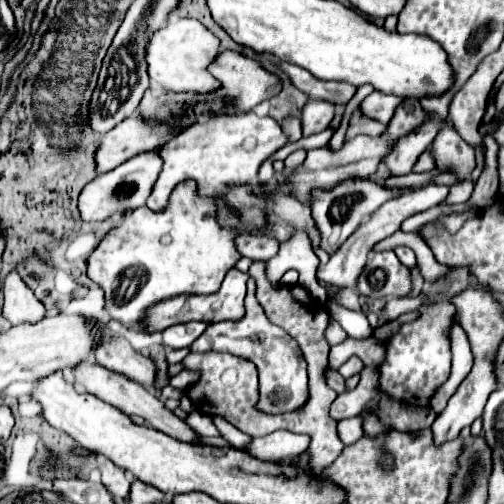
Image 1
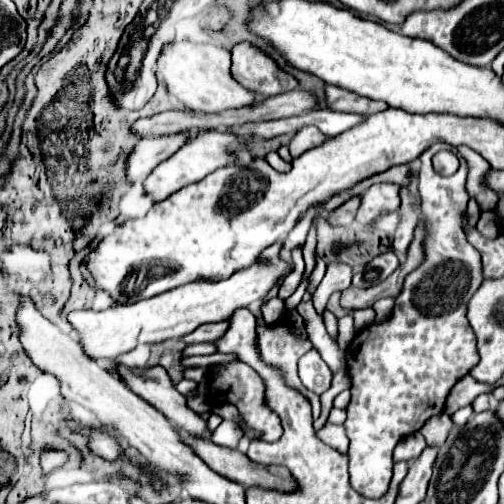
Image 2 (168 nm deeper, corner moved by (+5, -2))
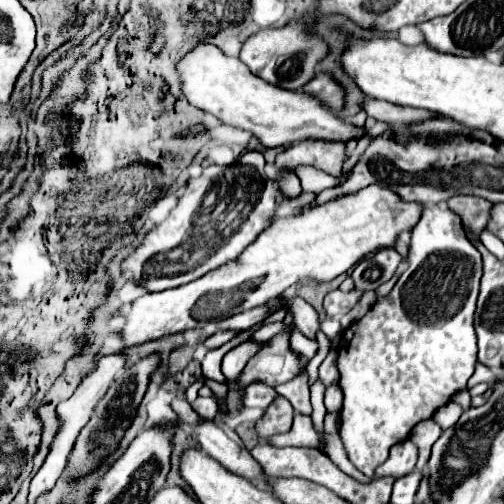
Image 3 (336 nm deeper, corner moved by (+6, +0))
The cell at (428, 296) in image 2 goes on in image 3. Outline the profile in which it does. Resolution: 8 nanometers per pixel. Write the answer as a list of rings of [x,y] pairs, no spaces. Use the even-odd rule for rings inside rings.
[[[426,206],[420,222],[412,228],[408,260],[410,266],[398,278],[392,292],[380,298],[364,318],[354,322],[338,346],[338,384],[344,392],[338,434],[350,462],[370,478],[374,470],[386,462],[390,446],[406,440],[418,422],[432,418],[440,406],[466,388],[476,366],[474,308],[482,278],[482,256],[468,242],[460,218],[444,206]]]

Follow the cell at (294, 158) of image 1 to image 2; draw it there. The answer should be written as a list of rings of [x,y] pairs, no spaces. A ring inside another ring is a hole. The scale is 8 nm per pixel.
[[[305,126],[301,128],[293,140],[289,142],[289,152],[291,152],[291,158],[299,158],[305,150],[311,150],[313,146],[319,146],[321,142],[325,142],[325,134],[319,132],[319,128],[315,126]]]

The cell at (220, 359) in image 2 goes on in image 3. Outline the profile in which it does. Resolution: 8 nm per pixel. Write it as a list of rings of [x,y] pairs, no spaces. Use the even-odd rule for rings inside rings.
[[[244,342],[236,348],[232,348],[226,356],[224,356],[224,376],[226,378],[238,378],[238,374],[244,370],[246,362],[258,352],[262,342]]]

